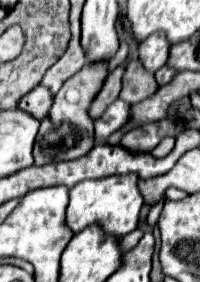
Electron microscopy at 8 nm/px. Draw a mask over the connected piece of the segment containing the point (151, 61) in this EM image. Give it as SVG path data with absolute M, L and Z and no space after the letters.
M162 32L150 34L138 46L138 60L148 72L156 72L158 68L162 68L166 64L168 48L170 48L170 44Z

